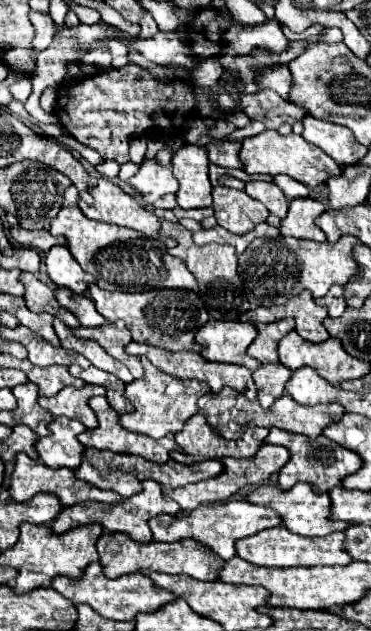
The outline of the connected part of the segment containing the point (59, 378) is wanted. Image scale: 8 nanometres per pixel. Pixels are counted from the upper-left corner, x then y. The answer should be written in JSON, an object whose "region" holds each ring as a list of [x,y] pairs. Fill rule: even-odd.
{"region":[[[26,360],[22,362],[22,370],[26,372],[28,380],[38,384],[40,388],[40,396],[56,396],[62,388],[66,388],[68,384],[74,386],[84,386],[82,380],[74,378],[66,366],[48,366],[48,368],[40,368],[40,366],[32,366]]]}

